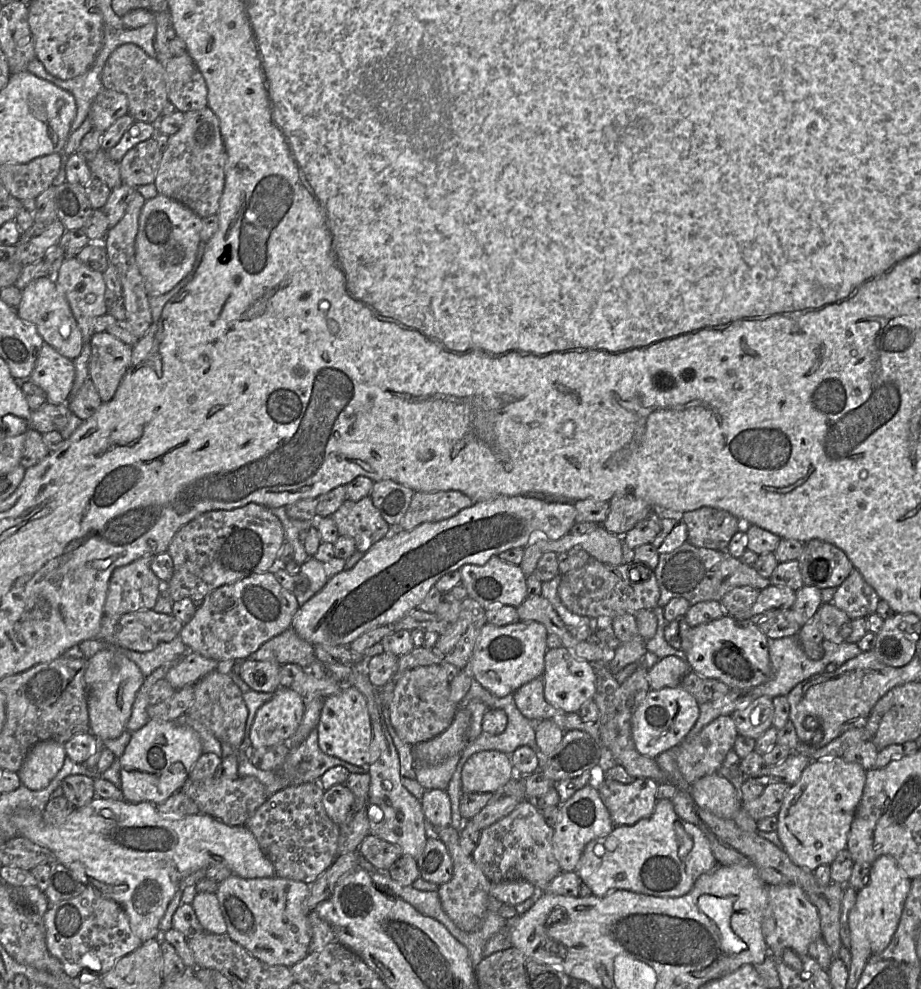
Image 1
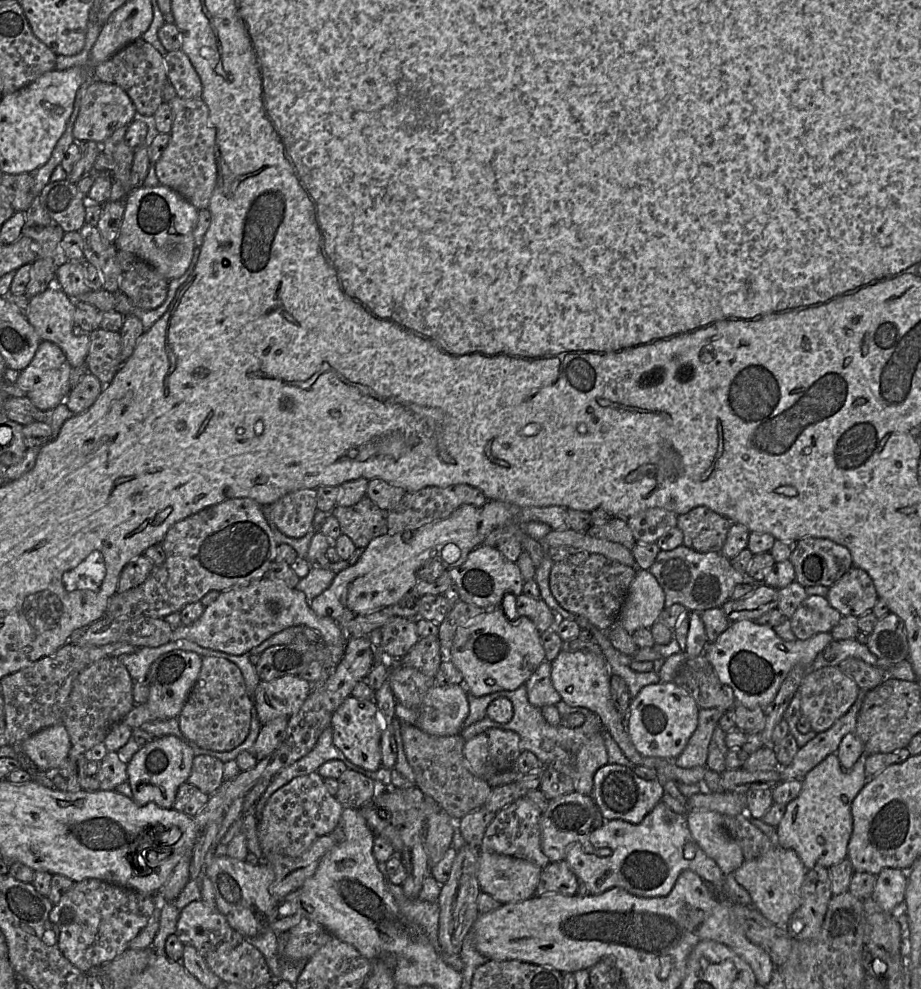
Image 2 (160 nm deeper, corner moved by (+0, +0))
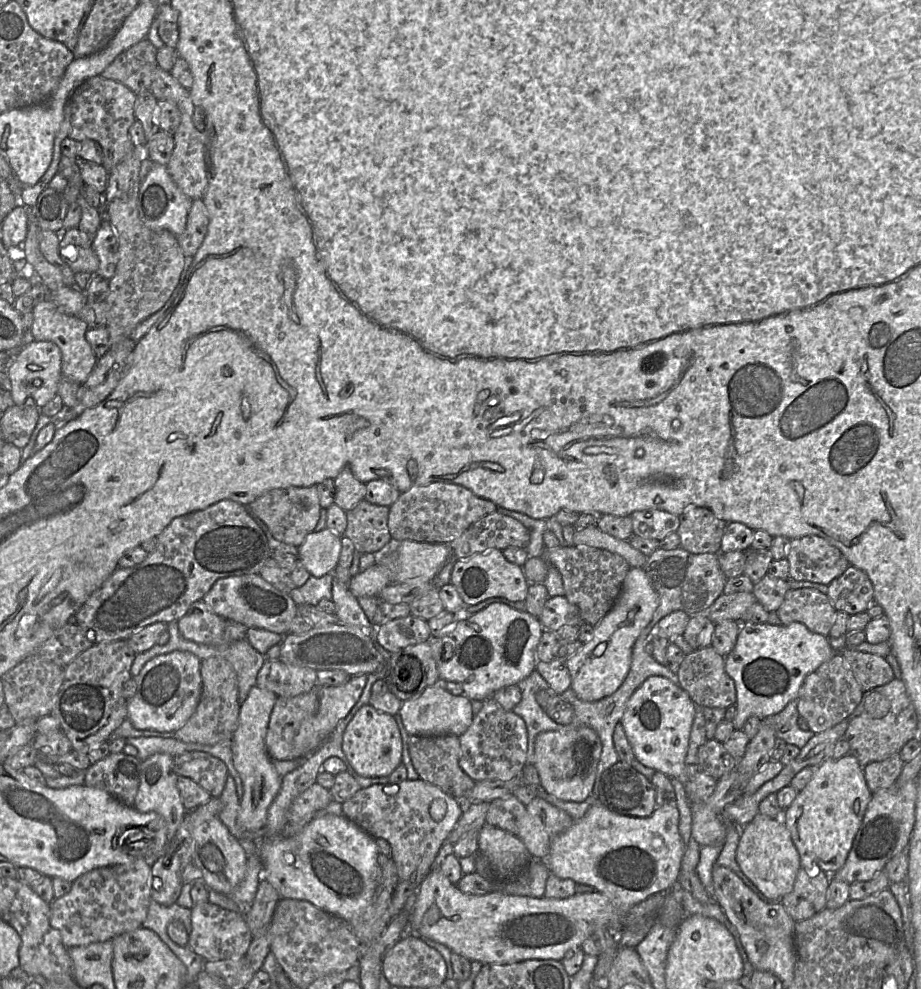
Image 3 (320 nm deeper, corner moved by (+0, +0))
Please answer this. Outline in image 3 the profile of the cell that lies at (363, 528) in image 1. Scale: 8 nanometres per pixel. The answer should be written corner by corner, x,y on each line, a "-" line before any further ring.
361,501
347,511
345,536
351,539
361,554
382,554
391,543
388,526
390,507

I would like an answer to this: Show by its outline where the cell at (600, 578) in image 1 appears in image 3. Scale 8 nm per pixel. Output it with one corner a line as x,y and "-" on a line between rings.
586,545
547,548
544,558
560,572
565,589
564,596
579,608
583,622
592,626
596,626
612,609
631,568
619,554

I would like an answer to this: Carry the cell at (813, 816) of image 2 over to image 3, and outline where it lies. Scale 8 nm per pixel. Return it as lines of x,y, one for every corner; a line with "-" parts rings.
851,754
839,759
825,759
792,804
783,811
781,820
790,832
802,868
833,874
845,864
873,795
863,768

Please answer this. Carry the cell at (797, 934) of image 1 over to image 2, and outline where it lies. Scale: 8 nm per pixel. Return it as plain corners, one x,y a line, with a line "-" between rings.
777,845
756,859
744,860
734,877
749,892
753,905
765,918
775,925
786,926
800,907
801,888
807,871
795,851

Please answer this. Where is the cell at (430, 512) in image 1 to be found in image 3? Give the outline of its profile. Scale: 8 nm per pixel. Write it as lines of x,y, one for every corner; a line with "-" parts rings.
434,482
401,493
390,506
388,526
392,541
450,544
473,523
497,510
495,503
476,496
470,489
453,483

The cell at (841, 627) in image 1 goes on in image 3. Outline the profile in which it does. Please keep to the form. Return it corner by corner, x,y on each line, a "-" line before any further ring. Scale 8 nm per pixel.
811,588
790,589
776,613
784,626
800,623
825,637
836,619
836,609
828,596

